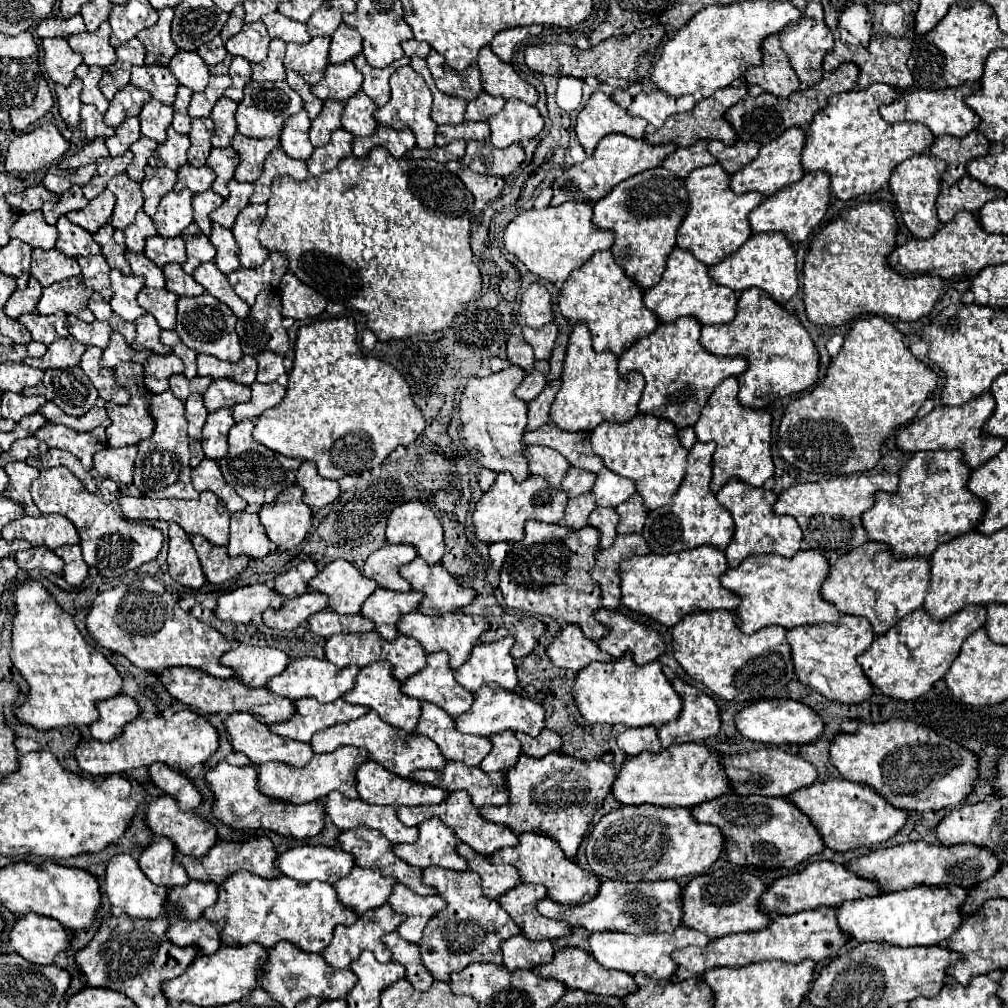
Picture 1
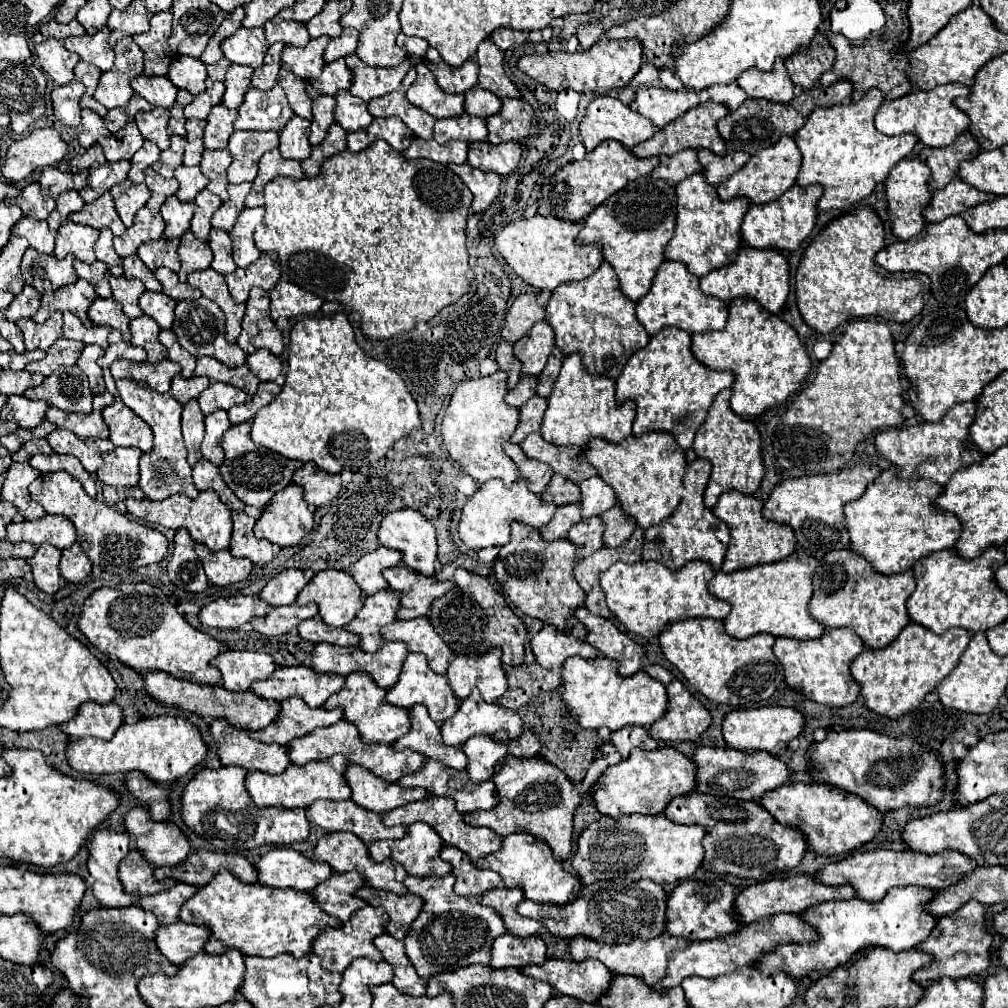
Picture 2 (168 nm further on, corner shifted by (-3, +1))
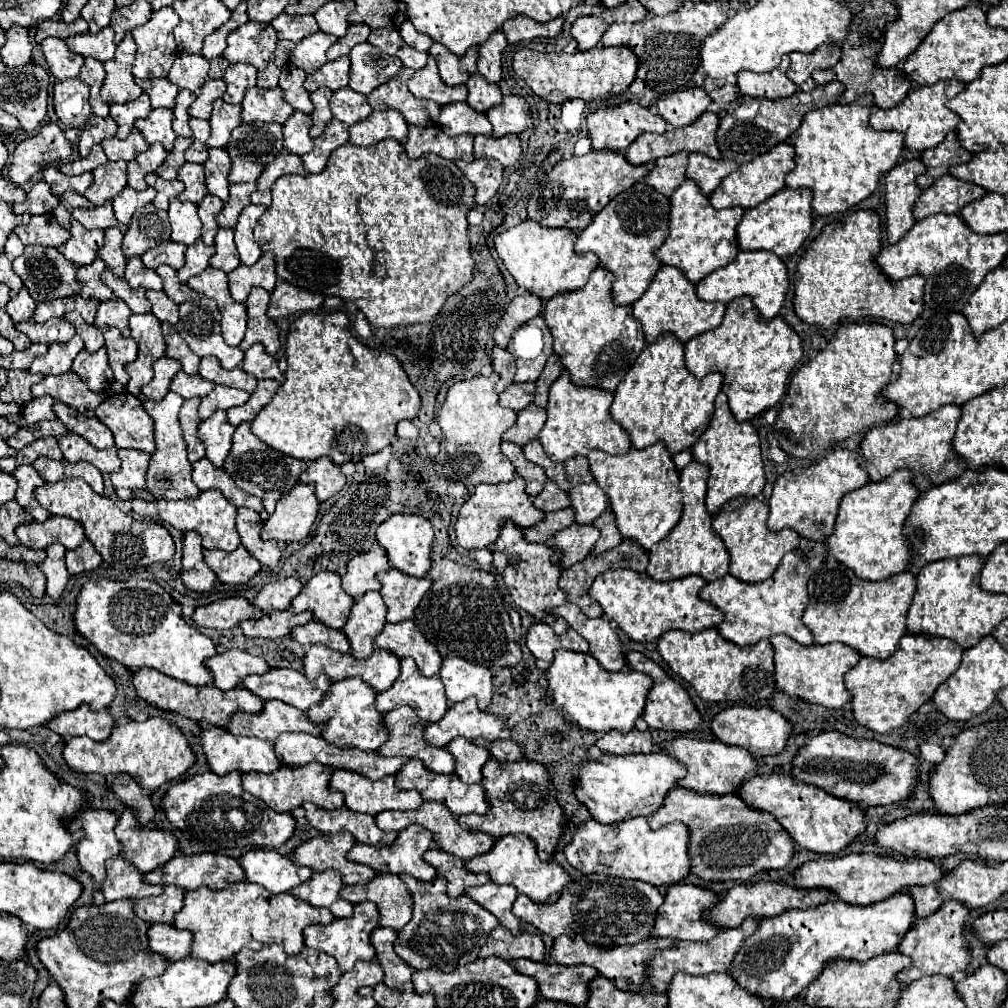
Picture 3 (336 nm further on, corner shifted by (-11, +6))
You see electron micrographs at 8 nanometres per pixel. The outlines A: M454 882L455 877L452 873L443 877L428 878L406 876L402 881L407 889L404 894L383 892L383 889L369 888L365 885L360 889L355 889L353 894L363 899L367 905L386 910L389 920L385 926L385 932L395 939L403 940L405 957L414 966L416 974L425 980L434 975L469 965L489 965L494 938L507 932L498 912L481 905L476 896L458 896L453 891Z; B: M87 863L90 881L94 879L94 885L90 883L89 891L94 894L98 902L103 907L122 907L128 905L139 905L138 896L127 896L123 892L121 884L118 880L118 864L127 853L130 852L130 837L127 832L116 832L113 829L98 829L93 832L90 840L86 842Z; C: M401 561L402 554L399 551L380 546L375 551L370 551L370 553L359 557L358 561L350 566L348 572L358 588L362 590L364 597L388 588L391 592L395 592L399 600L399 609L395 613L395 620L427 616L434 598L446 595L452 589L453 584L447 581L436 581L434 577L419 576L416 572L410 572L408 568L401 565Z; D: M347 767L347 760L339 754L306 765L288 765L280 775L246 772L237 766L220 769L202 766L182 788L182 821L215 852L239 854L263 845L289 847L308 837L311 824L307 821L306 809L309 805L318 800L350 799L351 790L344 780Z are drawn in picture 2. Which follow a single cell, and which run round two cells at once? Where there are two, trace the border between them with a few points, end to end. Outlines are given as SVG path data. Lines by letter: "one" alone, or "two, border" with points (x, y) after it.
A: two, border (407, 892), (415, 895), (421, 901), (421, 908), (406, 929), (402, 937), (403, 939)
B: one
C: two, border (400, 564), (386, 567), (381, 571), (389, 587)
D: two, border (247, 772), (244, 777), (245, 791), (259, 807), (275, 806), (305, 809)

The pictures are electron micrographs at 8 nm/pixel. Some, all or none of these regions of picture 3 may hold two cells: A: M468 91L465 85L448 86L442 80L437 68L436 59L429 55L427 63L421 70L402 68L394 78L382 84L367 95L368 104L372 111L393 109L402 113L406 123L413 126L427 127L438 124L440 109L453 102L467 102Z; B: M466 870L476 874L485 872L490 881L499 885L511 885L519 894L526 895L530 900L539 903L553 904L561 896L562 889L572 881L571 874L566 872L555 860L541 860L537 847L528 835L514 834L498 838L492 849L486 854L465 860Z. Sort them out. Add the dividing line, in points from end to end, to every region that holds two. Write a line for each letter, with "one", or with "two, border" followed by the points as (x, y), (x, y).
A: two, border (415, 71), (407, 81), (408, 89), (416, 97), (431, 99), (440, 107)
B: one

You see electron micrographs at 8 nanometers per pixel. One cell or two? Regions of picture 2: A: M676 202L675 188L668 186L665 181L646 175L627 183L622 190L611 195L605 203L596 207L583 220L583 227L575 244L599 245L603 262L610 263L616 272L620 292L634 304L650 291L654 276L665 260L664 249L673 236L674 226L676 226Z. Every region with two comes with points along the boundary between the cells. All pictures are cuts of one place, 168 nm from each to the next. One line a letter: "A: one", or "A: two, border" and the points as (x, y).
A: one

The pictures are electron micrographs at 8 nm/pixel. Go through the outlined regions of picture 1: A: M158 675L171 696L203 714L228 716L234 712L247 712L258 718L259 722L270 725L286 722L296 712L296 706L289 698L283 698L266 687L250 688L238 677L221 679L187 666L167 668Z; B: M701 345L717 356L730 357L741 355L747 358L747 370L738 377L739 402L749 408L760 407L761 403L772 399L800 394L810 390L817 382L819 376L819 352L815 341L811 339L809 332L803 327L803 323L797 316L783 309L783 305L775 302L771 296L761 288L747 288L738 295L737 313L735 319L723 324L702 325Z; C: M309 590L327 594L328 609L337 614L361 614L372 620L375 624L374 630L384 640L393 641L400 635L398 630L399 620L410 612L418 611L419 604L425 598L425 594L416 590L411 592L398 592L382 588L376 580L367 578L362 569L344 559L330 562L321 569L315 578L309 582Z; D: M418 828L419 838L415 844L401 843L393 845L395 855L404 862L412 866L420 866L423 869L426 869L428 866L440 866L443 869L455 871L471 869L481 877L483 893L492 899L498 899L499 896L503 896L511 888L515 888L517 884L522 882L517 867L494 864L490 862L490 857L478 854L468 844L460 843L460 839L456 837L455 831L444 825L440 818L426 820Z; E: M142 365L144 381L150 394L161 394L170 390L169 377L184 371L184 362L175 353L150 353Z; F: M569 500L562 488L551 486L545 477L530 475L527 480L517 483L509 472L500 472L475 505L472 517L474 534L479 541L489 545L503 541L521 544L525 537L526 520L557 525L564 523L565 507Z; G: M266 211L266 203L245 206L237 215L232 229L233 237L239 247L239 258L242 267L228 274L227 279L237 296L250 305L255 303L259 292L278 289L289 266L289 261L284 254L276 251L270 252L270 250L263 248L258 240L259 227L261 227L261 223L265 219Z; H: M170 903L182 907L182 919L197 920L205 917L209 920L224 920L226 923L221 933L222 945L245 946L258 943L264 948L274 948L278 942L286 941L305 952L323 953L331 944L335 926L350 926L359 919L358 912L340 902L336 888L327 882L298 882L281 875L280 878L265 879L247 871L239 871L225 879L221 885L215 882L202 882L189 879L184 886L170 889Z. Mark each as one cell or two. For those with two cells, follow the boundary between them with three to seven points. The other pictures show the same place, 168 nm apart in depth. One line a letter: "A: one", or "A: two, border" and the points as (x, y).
A: one
B: one
C: two, border (378, 585), (364, 600), (360, 612)
D: two, border (459, 842), (457, 851), (466, 860), (469, 868)
E: one
F: one
G: two, border (270, 252), (260, 265), (247, 268), (242, 267)
H: two, border (219, 885), (216, 899), (203, 912), (204, 916)

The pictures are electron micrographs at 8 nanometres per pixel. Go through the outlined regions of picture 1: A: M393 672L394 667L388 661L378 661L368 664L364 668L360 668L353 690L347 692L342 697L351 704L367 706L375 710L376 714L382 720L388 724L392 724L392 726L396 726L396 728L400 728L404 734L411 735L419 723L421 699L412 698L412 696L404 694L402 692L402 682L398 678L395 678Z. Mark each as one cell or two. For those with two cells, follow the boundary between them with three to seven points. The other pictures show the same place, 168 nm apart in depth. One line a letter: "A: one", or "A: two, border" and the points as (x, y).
A: one

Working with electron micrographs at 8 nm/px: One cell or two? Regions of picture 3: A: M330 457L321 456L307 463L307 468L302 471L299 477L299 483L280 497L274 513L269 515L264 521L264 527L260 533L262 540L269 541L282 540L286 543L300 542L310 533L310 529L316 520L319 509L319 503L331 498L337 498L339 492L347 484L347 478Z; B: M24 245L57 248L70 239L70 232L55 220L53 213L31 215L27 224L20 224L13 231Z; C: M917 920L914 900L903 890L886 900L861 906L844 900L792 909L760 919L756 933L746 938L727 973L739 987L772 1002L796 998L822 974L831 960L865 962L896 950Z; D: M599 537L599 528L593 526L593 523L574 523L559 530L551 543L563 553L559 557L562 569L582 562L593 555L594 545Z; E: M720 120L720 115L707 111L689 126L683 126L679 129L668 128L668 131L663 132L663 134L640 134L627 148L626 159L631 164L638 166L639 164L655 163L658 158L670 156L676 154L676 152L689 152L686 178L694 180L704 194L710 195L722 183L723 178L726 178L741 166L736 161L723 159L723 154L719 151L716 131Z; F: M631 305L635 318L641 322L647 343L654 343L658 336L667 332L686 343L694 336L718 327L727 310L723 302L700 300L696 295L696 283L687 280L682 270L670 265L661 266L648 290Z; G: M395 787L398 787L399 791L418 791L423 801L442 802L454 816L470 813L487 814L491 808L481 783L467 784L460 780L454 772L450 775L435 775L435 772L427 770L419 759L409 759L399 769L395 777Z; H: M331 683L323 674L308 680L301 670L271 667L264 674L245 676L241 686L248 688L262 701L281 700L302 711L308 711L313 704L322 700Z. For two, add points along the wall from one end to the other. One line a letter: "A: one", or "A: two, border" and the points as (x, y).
A: two, border (299, 483), (311, 483), (314, 488), (314, 495), (319, 502)
B: one
C: one
D: one
E: two, border (689, 153), (697, 151), (714, 159), (722, 159)
F: one
G: one
H: one

